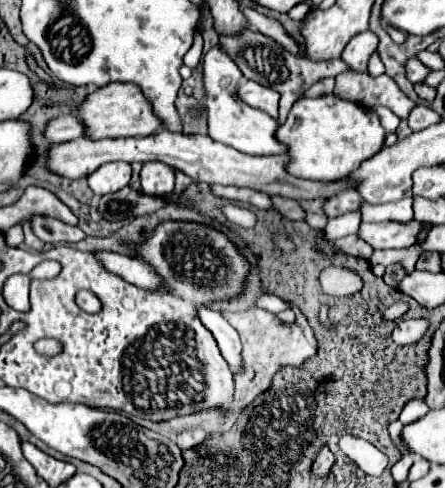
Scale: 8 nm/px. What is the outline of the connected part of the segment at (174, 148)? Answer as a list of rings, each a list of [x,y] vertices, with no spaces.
[[[157,131],[147,137],[123,137],[123,139],[79,139],[69,143],[59,143],[49,149],[49,169],[61,177],[67,179],[81,179],[91,175],[97,167],[109,161],[161,161],[173,169],[179,169],[193,177],[195,181],[203,183],[219,183],[219,185],[235,185],[235,187],[249,187],[255,191],[263,191],[267,195],[283,195],[289,199],[303,197],[303,199],[315,199],[315,197],[331,197],[331,193],[339,193],[343,189],[349,189],[349,185],[343,183],[315,183],[299,177],[291,177],[285,171],[287,155],[269,155],[269,157],[253,157],[239,153],[223,143],[213,141],[209,135],[185,135],[185,133],[173,133],[173,131]]]

